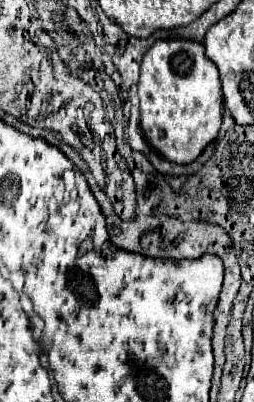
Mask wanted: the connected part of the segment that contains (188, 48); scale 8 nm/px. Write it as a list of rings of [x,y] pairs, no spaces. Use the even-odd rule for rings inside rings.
[[[187,38],[157,40],[141,62],[139,78],[139,100],[141,100],[141,130],[147,142],[169,162],[189,164],[193,162],[207,144],[217,138],[223,118],[223,94],[217,66],[205,56],[205,46]]]

